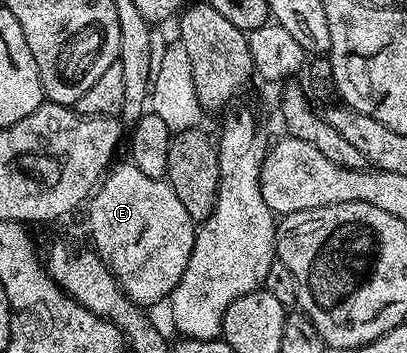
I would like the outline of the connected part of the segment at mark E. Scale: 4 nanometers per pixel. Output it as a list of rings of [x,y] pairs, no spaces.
[[[130,161],[118,163],[103,176],[85,207],[93,247],[134,303],[164,302],[189,265],[197,223],[185,213],[166,178],[145,177]]]

